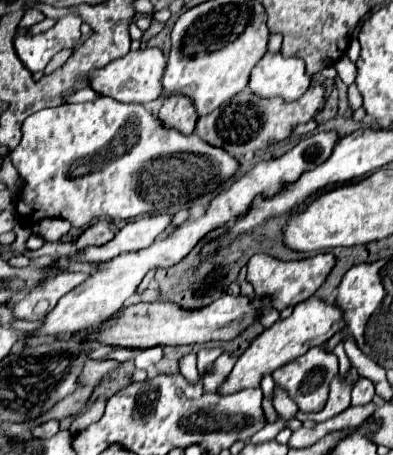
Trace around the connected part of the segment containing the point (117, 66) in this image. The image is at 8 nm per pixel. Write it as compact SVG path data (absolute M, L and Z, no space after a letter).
M138 48L138 50L130 50L124 58L110 62L106 68L92 72L90 82L92 88L102 96L112 96L114 100L120 102L146 104L160 96L160 76L164 72L164 64L166 64L166 56L162 54L160 48Z

